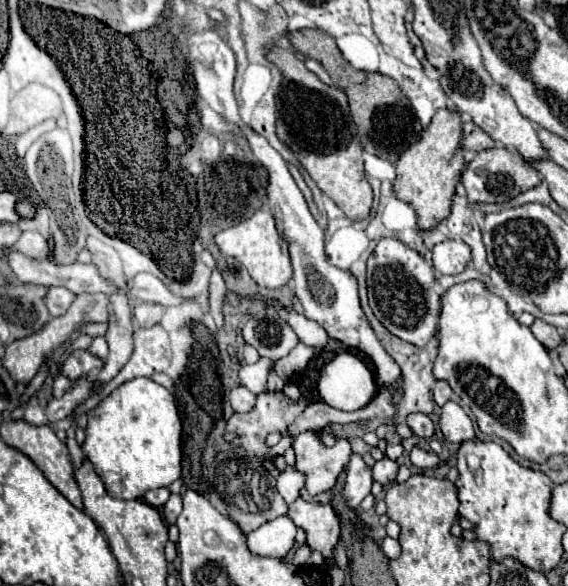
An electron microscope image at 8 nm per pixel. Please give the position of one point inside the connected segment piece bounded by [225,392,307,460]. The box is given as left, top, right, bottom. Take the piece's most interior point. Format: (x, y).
(273, 412)

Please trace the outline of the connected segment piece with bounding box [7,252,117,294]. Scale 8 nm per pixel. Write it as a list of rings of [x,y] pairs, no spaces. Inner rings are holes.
[[[13,252],[7,258],[13,274],[21,284],[43,284],[43,286],[63,286],[73,294],[113,294],[117,286],[111,280],[105,280],[95,264],[69,264],[57,266],[53,260],[31,260],[19,252]]]

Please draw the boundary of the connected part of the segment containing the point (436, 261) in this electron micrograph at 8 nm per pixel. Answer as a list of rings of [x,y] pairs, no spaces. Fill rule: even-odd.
[[[445,240],[433,246],[433,266],[437,274],[459,274],[471,260],[471,250],[461,240]]]

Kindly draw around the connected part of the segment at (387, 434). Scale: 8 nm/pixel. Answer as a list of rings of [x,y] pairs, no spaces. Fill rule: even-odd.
[[[381,424],[375,432],[377,432],[377,436],[379,436],[379,438],[385,438],[389,444],[397,444],[397,442],[401,442],[401,438],[397,436],[397,432],[395,432],[395,426],[393,426],[393,424]]]

